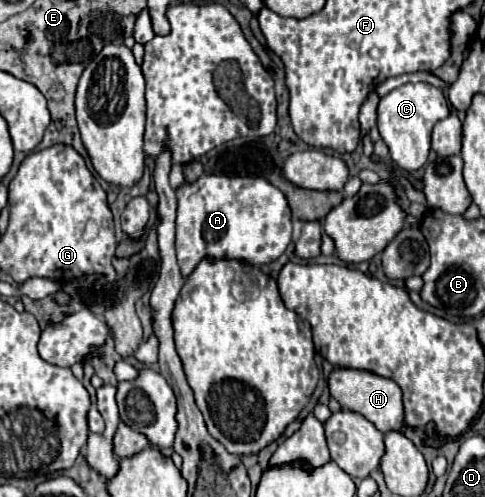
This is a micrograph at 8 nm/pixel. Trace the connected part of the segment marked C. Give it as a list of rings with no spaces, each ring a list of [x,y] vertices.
[[[427,82],[403,84],[383,96],[377,108],[377,126],[383,142],[389,148],[391,158],[407,172],[421,168],[427,162],[431,150],[431,130],[433,126],[449,116],[449,104],[441,88]]]

